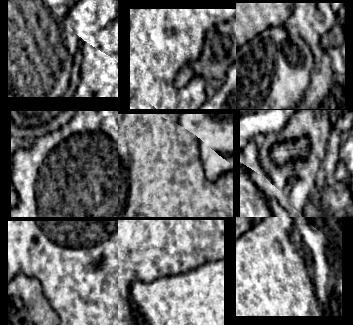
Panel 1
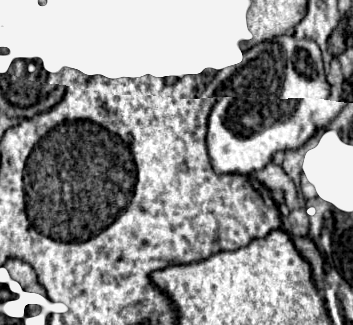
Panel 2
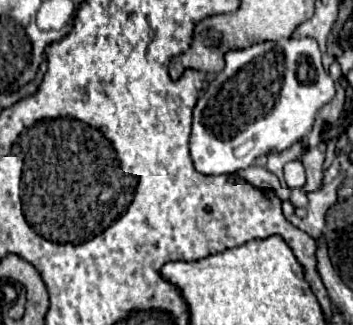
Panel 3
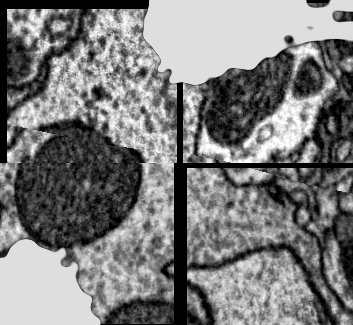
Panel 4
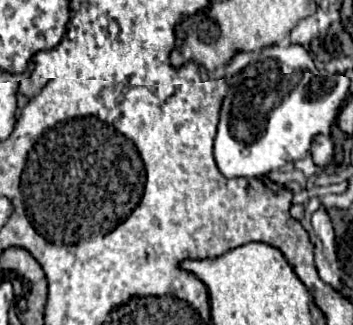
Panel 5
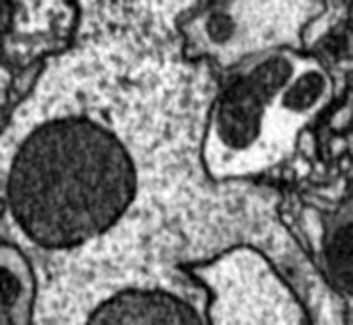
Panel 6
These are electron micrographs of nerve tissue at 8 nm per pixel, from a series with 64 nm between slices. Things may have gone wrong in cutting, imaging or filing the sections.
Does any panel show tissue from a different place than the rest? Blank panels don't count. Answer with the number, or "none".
none

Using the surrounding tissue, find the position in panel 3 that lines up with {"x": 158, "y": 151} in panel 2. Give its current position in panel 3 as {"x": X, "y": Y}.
{"x": 139, "y": 148}

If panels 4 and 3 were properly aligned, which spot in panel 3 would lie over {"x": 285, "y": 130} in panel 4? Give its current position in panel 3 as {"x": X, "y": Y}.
{"x": 280, "y": 129}

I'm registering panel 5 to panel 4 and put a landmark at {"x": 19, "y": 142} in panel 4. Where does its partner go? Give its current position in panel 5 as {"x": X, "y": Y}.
{"x": 14, "y": 130}

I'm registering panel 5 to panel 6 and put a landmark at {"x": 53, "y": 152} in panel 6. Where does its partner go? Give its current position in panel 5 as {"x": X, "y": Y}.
{"x": 65, "y": 151}

